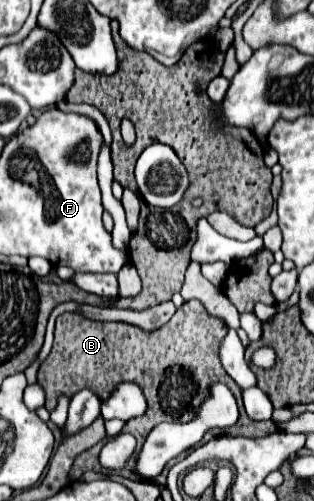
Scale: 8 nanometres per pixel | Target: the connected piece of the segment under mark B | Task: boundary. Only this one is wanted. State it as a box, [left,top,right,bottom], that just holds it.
[38,300,276,452]

